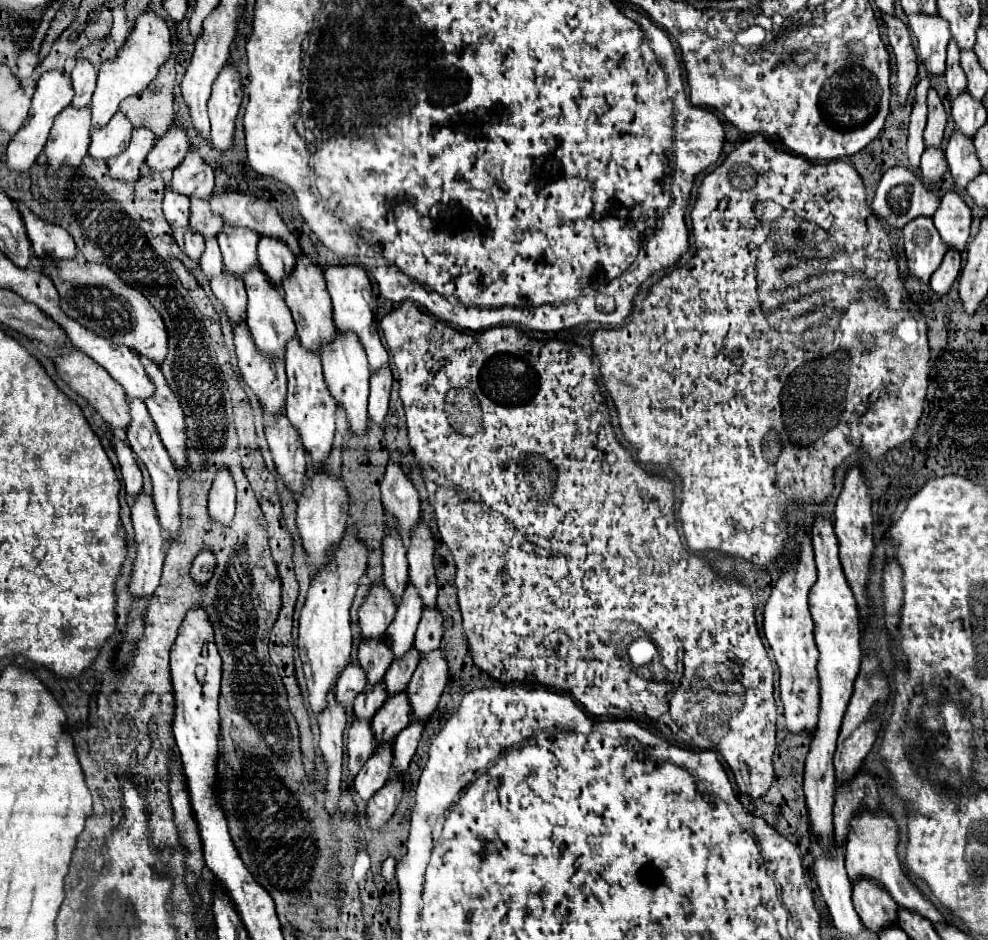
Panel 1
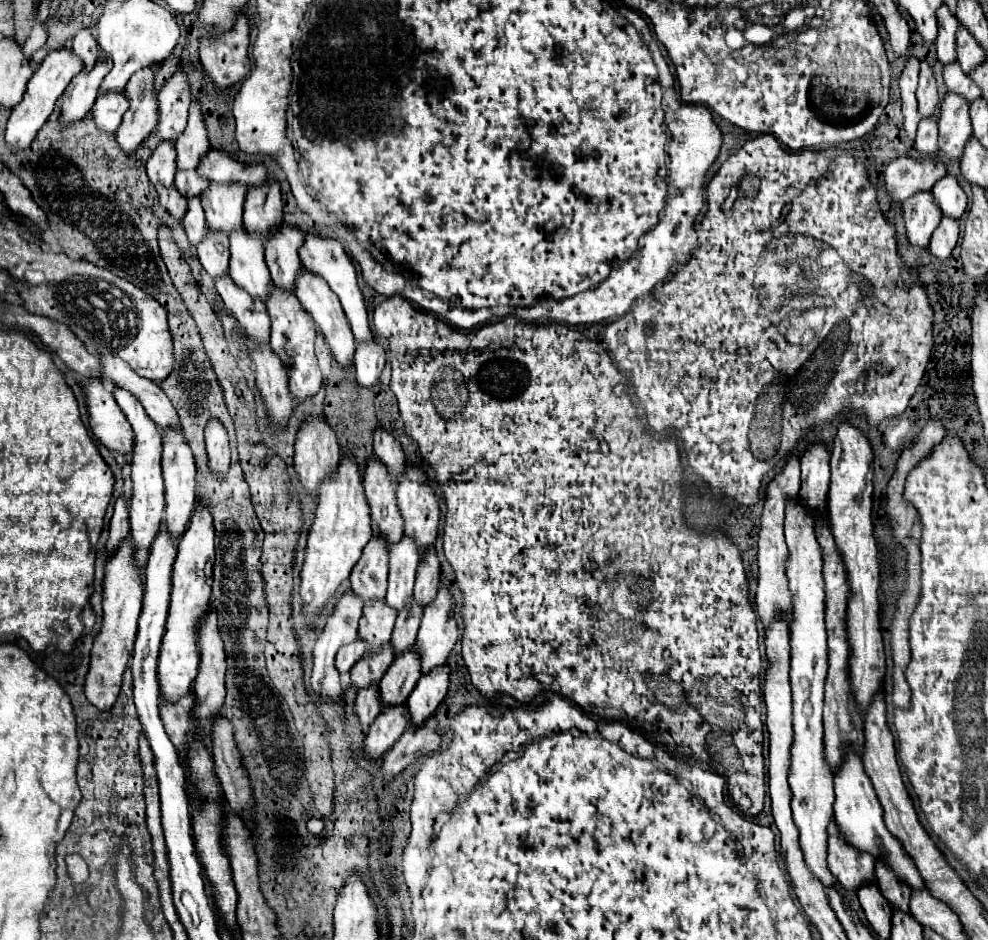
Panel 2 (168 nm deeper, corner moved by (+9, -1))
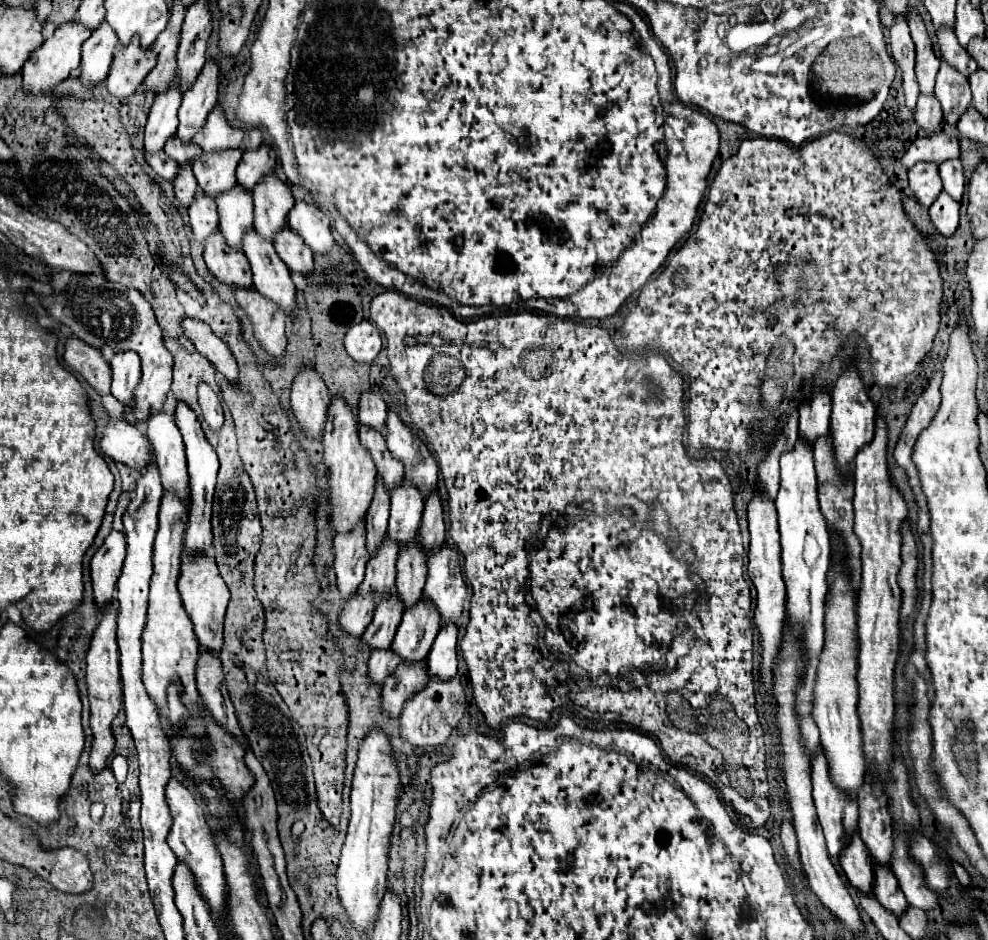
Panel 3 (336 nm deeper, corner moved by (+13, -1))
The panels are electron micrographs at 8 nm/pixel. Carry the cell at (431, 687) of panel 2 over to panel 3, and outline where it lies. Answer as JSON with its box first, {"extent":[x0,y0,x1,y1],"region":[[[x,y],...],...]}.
{"extent":[426,629,458,681],"region":[[[440,629],[426,659],[426,671],[430,679],[442,679],[442,681],[454,679],[458,665],[456,641],[458,641],[458,629]]]}

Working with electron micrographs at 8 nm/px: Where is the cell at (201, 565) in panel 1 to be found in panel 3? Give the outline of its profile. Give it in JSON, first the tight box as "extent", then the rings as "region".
{"extent":[176,403,218,555],"region":[[[178,403],[176,407],[176,425],[184,437],[186,455],[188,455],[188,475],[190,475],[190,519],[188,529],[184,533],[184,549],[192,555],[206,555],[212,545],[212,499],[214,499],[214,487],[216,487],[216,475],[218,475],[218,457],[212,449],[212,445],[206,441],[200,423],[196,421],[196,415],[188,405]]]}

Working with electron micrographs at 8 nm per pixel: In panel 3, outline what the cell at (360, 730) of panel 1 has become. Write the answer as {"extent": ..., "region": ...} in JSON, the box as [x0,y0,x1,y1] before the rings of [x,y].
{"extent":[368,649,398,685],"region":[[[390,649],[386,653],[372,653],[368,661],[368,681],[372,685],[382,685],[384,679],[390,673],[394,673],[396,667],[398,667],[398,657],[394,657]]]}

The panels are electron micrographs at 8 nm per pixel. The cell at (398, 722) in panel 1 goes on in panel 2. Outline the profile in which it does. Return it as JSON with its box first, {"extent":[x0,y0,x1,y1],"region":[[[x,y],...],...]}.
{"extent":[380,645,418,705],"region":[[[414,645],[394,657],[386,677],[380,681],[382,689],[382,703],[384,705],[402,705],[406,697],[412,693],[418,677],[418,653],[414,653]]]}

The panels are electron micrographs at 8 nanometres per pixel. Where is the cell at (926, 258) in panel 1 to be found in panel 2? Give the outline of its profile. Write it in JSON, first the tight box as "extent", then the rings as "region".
{"extent":[902,193,942,247],"region":[[[916,193],[914,197],[908,197],[902,207],[910,243],[916,247],[928,247],[930,237],[942,219],[942,213],[938,213],[938,205],[934,205],[934,195]]]}

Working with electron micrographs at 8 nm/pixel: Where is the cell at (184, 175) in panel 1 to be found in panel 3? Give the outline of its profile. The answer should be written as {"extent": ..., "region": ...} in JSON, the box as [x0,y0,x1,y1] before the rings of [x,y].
{"extent":[178,61,218,143],"region":[[[206,61],[206,69],[198,75],[198,81],[186,91],[182,97],[182,105],[178,111],[178,139],[182,143],[190,143],[192,137],[206,125],[210,109],[216,105],[218,95],[218,65],[214,61]]]}

